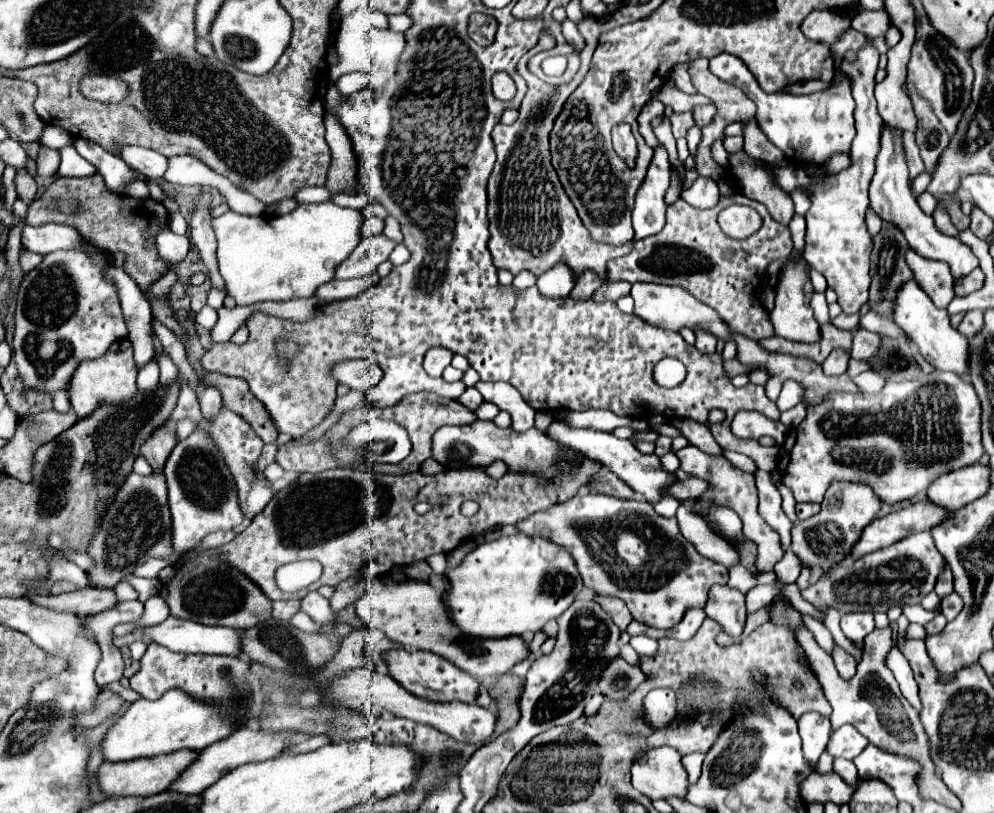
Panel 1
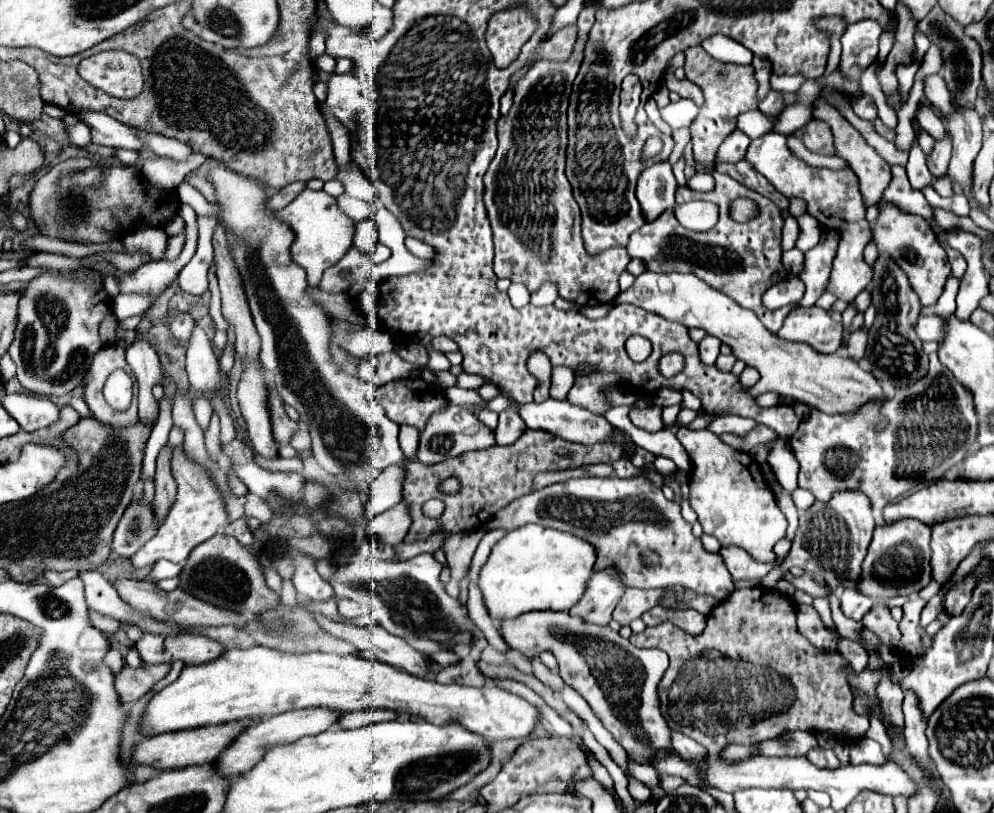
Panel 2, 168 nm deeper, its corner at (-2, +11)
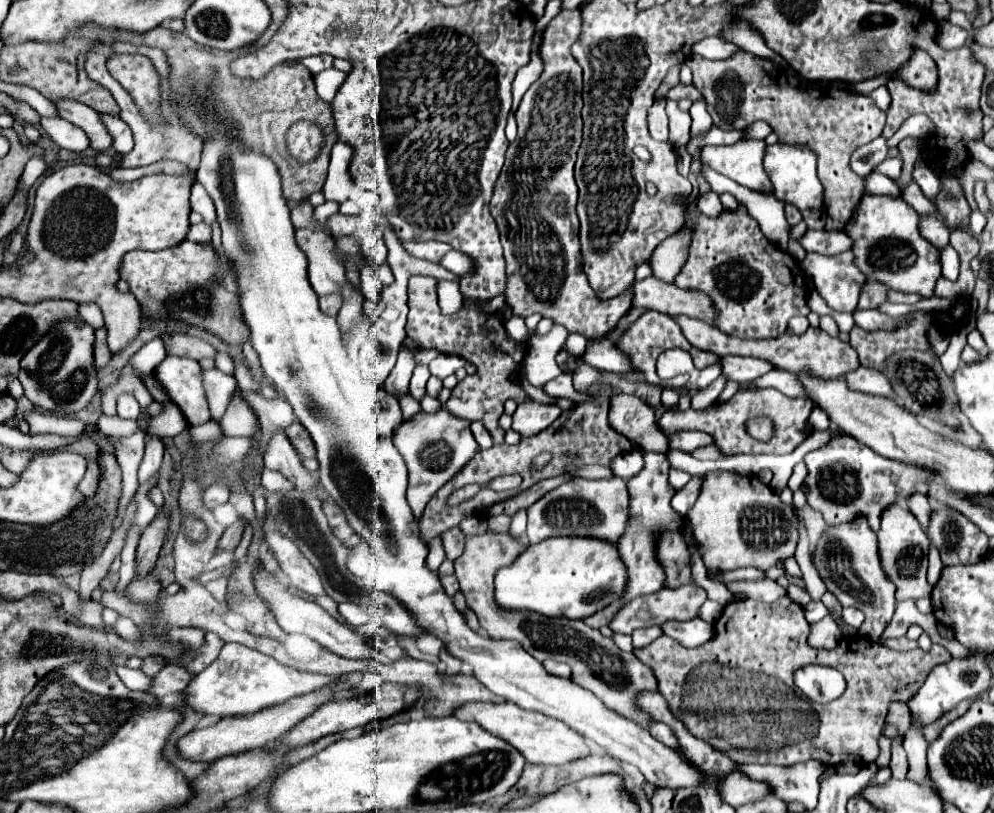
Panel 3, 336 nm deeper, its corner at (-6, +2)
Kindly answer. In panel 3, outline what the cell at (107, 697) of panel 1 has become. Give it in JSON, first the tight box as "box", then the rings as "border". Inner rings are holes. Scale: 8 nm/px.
{"box":[148,664,194,698],"border":[[[166,664],[160,670],[160,674],[152,680],[152,688],[148,692],[152,692],[158,698],[172,694],[172,692],[184,692],[184,688],[190,684],[192,678],[194,678],[194,674],[190,674],[186,670],[186,666]]]}

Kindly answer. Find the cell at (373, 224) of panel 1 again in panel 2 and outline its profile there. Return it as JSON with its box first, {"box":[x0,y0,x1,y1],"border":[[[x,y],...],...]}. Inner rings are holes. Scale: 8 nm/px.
{"box":[354,219,378,253],"border":[[[364,219],[356,225],[356,233],[354,233],[354,247],[372,253],[374,247],[378,243],[378,227],[372,219]]]}

